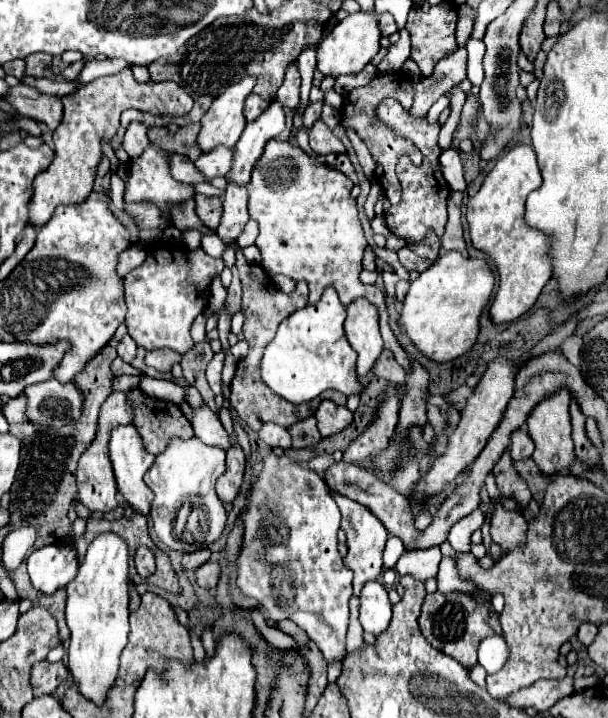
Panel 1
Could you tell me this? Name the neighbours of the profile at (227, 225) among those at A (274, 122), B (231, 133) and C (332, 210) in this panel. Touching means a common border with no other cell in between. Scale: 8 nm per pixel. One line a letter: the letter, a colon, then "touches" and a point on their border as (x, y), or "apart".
A: touches (236, 182)
B: apart
C: touches (247, 201)

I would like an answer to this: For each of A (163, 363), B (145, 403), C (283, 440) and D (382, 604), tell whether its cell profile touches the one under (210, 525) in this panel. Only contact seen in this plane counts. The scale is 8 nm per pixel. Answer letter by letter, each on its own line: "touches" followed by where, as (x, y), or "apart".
A: apart
B: touches (173, 439)
C: apart
D: apart

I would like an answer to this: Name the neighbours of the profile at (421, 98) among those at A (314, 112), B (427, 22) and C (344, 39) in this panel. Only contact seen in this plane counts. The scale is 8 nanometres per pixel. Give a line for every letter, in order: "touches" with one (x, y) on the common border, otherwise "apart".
A: apart
B: touches (437, 62)
C: apart

